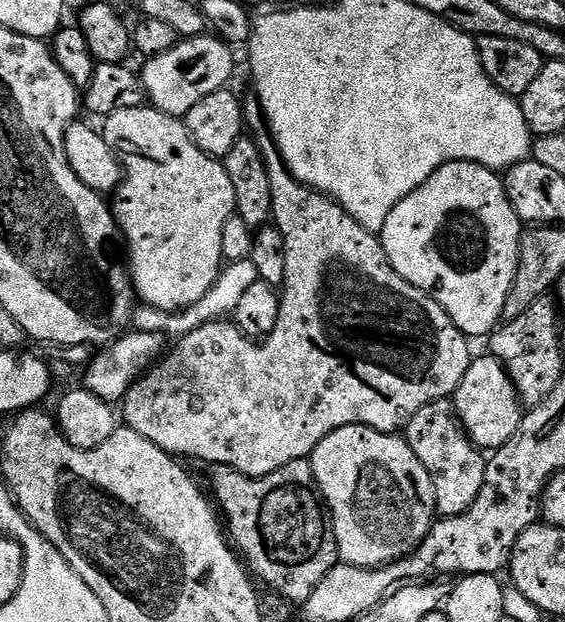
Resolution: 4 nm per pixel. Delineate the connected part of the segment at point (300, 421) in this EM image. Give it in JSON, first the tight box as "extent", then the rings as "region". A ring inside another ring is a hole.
{"extent":[120,96,472,478],"region":[[[250,96],[250,99],[247,97],[243,101],[242,121],[245,129],[251,135],[257,136],[256,141],[262,159],[268,168],[268,184],[272,188],[272,222],[280,228],[284,236],[284,280],[280,287],[280,305],[274,331],[261,340],[255,340],[249,338],[241,328],[234,325],[233,321],[219,320],[181,335],[171,350],[169,347],[165,357],[155,362],[127,392],[120,403],[120,414],[123,419],[126,417],[125,425],[129,429],[140,432],[144,440],[152,440],[152,444],[159,446],[165,454],[173,454],[182,460],[199,458],[200,461],[206,462],[205,464],[231,466],[241,474],[263,478],[265,474],[284,468],[284,464],[301,458],[309,459],[310,453],[316,448],[316,444],[320,444],[320,440],[324,440],[324,436],[345,426],[367,426],[385,434],[401,431],[412,420],[412,416],[416,416],[416,412],[424,408],[424,404],[432,404],[441,398],[450,398],[457,392],[460,380],[464,380],[464,372],[468,372],[470,367],[472,353],[470,354],[471,343],[466,335],[460,332],[460,328],[452,324],[448,312],[444,312],[444,308],[436,304],[436,300],[429,298],[423,290],[408,284],[408,280],[404,280],[404,276],[400,276],[400,272],[392,268],[377,233],[365,230],[334,199],[319,194],[311,186],[305,186],[300,180],[296,180],[296,176],[292,176],[292,172],[286,167],[286,161],[282,159],[278,145],[267,133],[268,127],[262,105],[259,104],[257,97]]]}

